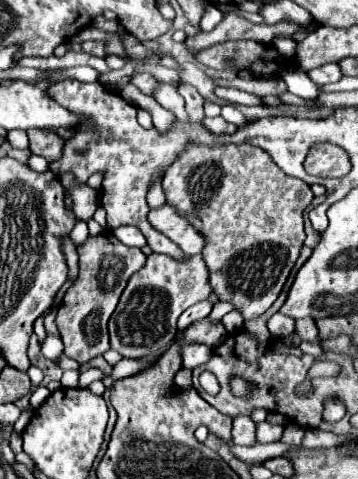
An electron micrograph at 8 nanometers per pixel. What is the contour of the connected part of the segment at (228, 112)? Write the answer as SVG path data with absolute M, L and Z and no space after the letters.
M225 102L225 104L221 104L221 116L227 120L227 122L231 122L231 124L245 124L247 120L245 120L245 116L233 106L233 104L229 104L229 102Z

